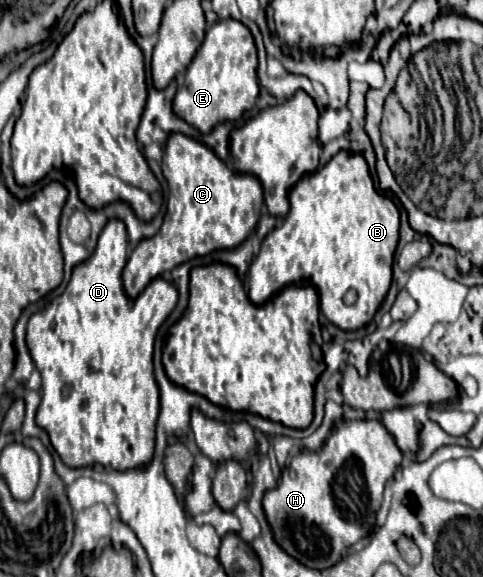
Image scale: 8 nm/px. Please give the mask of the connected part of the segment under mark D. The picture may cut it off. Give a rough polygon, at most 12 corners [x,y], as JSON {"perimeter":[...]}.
{"perimeter":[[110,218],[28,320],[36,424],[72,468],[148,464],[178,302],[122,288]]}

